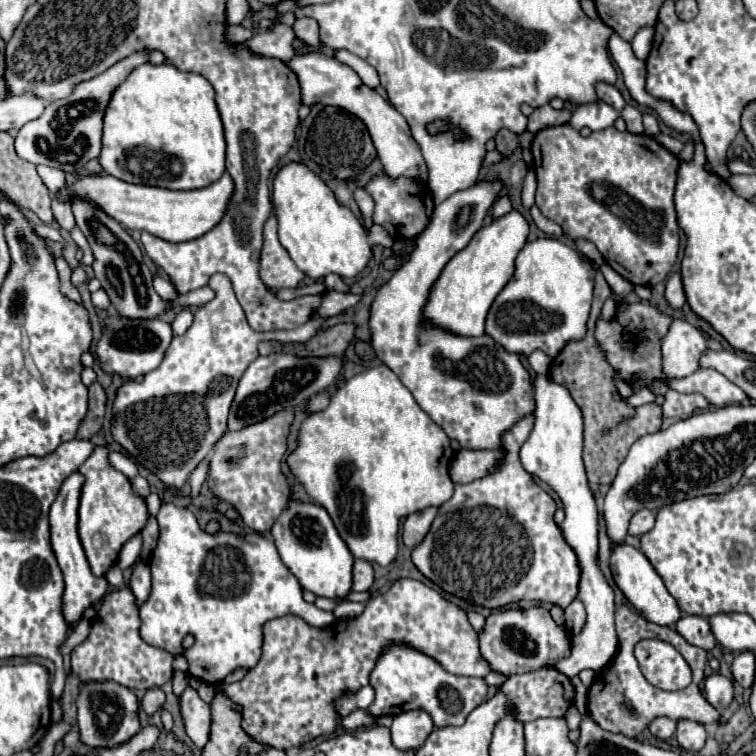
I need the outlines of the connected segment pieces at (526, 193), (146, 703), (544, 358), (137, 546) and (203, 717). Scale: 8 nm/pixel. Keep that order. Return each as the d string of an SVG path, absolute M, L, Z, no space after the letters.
M530 170L524 178L524 188L522 188L522 204L526 208L532 208L534 204L534 192L536 192L536 174Z
M152 688L146 692L144 700L142 700L142 706L148 714L154 714L156 710L160 710L160 706L164 704L164 692L162 688Z
M534 350L534 352L528 356L528 362L530 362L530 368L532 368L536 374L546 374L548 368L550 368L552 358L550 358L548 354L544 354L542 350Z
M136 534L136 536L132 536L132 538L122 546L116 566L122 568L122 570L126 570L128 566L132 566L132 564L140 558L140 550L142 550L142 534Z
M188 686L180 696L180 712L182 712L186 734L198 746L198 750L204 750L210 738L210 720L212 720L210 706L198 696L194 688Z

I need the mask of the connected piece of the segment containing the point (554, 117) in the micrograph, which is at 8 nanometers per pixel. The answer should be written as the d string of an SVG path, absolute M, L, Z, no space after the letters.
M544 104L540 108L534 108L534 112L530 114L530 122L528 122L528 130L532 134L536 134L542 128L548 126L558 126L558 124L568 124L572 116L570 108L562 108L562 110L554 110L550 104Z

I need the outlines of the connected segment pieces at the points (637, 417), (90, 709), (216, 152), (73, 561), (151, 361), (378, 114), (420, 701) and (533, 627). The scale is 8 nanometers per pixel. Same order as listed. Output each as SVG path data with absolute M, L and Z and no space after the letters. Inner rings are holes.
M596 270L594 278L594 303L591 305L588 318L588 332L582 340L568 342L554 360L554 366L548 372L548 378L556 384L562 384L572 394L574 402L580 406L584 414L584 460L586 472L592 486L596 484L612 484L618 466L624 462L628 448L642 436L654 434L662 426L662 406L652 402L638 408L630 408L628 402L618 394L616 382L612 378L612 368L604 360L604 354L596 346L594 340L594 324L600 316L604 300L610 296L610 286L606 284L600 270ZM608 378L610 378L610 396L608 396Z
M100 680L100 682L82 682L78 698L84 698L84 704L78 704L78 728L82 734L84 744L90 746L116 746L122 744L124 740L130 740L138 730L140 730L140 720L138 720L138 698L136 694L114 682L114 680Z
M142 64L120 88L116 88L104 114L104 148L100 164L106 174L132 184L160 186L170 190L204 188L226 172L226 140L222 120L214 102L212 84L194 72L180 72L172 64Z
M76 470L72 472L54 504L52 504L52 510L50 510L50 532L52 532L52 548L54 548L54 554L56 554L56 560L62 568L62 574L64 574L64 582L66 582L66 590L64 590L64 616L66 616L66 622L76 622L82 618L82 612L92 606L94 602L98 602L104 594L106 594L106 588L108 588L108 582L106 578L98 578L92 574L90 566L88 566L88 560L86 560L86 554L84 554L84 548L82 548L82 542L80 542L80 536L78 536L78 506L80 506L80 492L82 492L82 484L84 484L84 476Z
M108 316L102 324L102 336L96 342L96 358L100 360L100 368L106 374L118 374L124 380L134 380L136 376L144 376L160 364L170 342L172 328L164 320L132 320L122 316Z
M314 50L306 54L294 54L292 60L288 62L288 68L292 68L292 72L300 80L302 102L306 106L322 102L322 104L344 108L360 116L360 120L364 120L374 140L374 146L378 150L382 168L384 172L388 172L388 176L420 176L420 180L428 178L428 168L424 164L424 158L420 156L418 144L410 136L410 128L404 116L400 116L400 112L396 112L392 104L384 100L376 90L368 88L350 66L338 62L332 54L324 50Z
M402 642L390 644L380 654L374 670L370 672L370 686L376 692L374 702L368 706L370 716L398 716L402 712L420 708L432 716L436 726L464 724L468 714L484 702L488 692L488 684L484 678L450 674L440 666L440 662Z
M536 606L528 610L504 610L486 618L486 626L480 632L480 652L490 662L494 672L512 676L554 666L556 660L568 656L570 638L568 630L558 626L546 608Z

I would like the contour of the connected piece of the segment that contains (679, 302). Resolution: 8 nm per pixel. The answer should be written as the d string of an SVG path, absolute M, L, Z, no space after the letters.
M674 272L668 282L666 282L666 300L672 308L682 308L686 302L686 294L684 294L684 286L682 286L682 276L680 272Z

